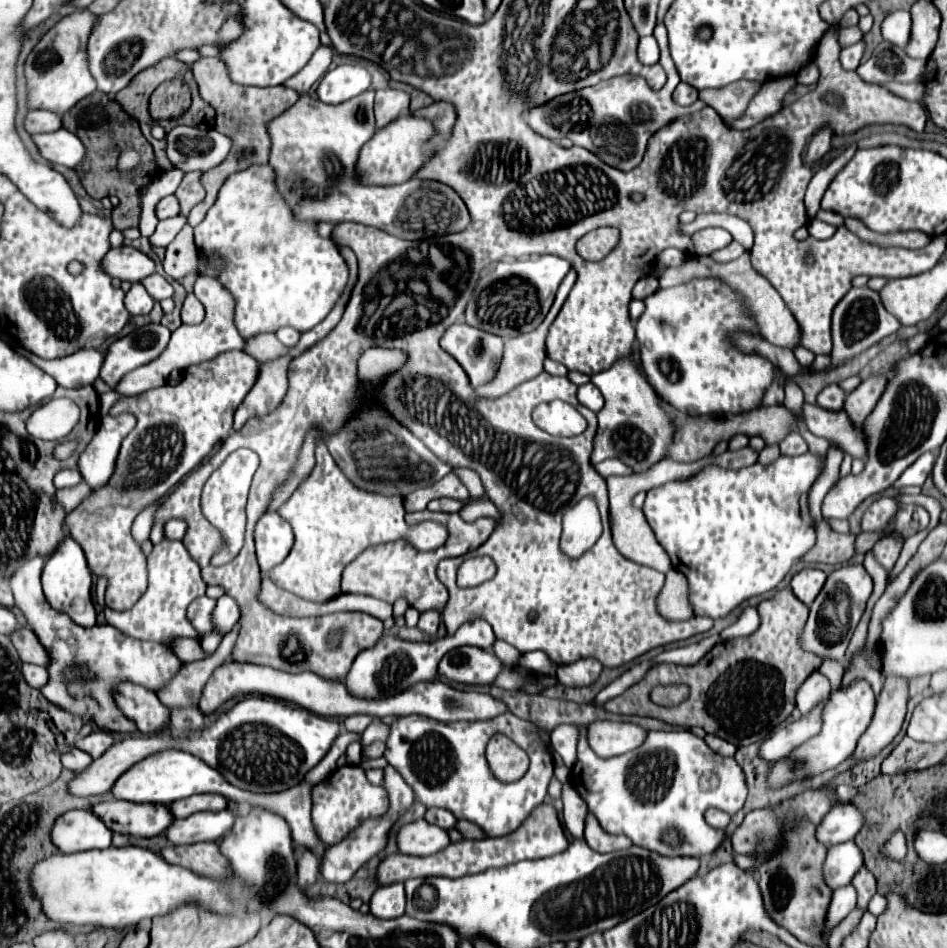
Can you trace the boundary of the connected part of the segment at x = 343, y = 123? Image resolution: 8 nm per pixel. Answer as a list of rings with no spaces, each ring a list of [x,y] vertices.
[[[320,47],[308,65],[288,79],[284,85],[294,89],[299,99],[282,115],[270,121],[268,131],[272,137],[270,165],[278,173],[278,187],[298,219],[316,221],[354,221],[372,227],[398,227],[398,211],[402,211],[402,199],[406,199],[406,187],[402,185],[364,185],[358,179],[358,155],[360,149],[376,133],[376,119],[372,111],[374,91],[366,91],[346,103],[326,105],[314,101],[308,94],[316,80],[328,71],[332,49]]]

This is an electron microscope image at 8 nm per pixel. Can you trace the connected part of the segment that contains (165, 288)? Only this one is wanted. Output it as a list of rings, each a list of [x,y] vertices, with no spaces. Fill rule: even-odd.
[[[158,273],[146,277],[146,279],[142,281],[142,285],[146,287],[146,291],[148,291],[156,301],[162,301],[162,299],[168,299],[168,297],[174,295],[174,287],[168,283],[166,277],[162,277],[162,275],[158,275]]]

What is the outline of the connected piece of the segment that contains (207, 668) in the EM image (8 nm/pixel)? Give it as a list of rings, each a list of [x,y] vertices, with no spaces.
[[[240,621],[232,627],[230,633],[226,633],[226,637],[222,639],[220,647],[216,649],[216,653],[212,657],[208,657],[204,661],[194,661],[194,663],[182,663],[178,673],[160,691],[156,691],[160,703],[166,707],[196,705],[200,699],[202,685],[206,683],[208,675],[212,675],[212,671],[218,665],[222,665],[224,661],[230,659],[238,633],[240,633]]]

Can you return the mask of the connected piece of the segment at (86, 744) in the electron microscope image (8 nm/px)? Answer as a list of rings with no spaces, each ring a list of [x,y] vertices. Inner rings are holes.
[[[94,729],[88,737],[82,737],[76,741],[76,747],[92,755],[94,759],[102,757],[112,745],[114,745],[114,737],[106,729]]]

